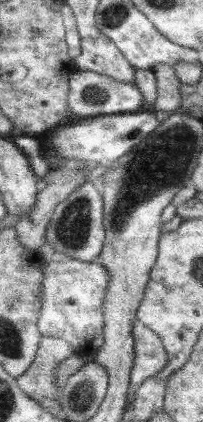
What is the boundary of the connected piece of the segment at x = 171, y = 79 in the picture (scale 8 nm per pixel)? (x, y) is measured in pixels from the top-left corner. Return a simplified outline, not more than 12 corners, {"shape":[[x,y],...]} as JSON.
{"shape":[[169,64],[154,65],[152,108],[170,112],[182,104],[181,82]]}

